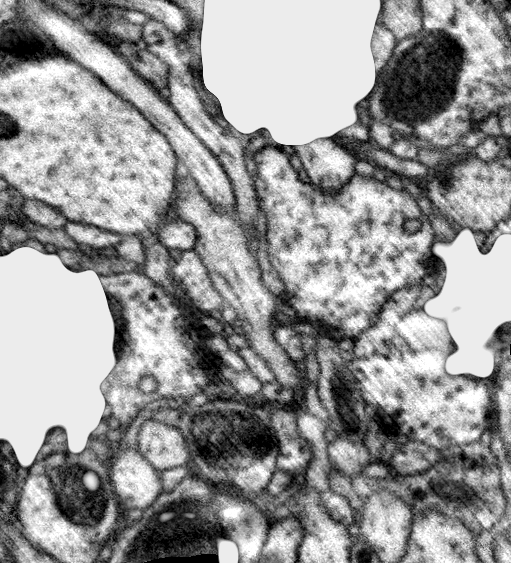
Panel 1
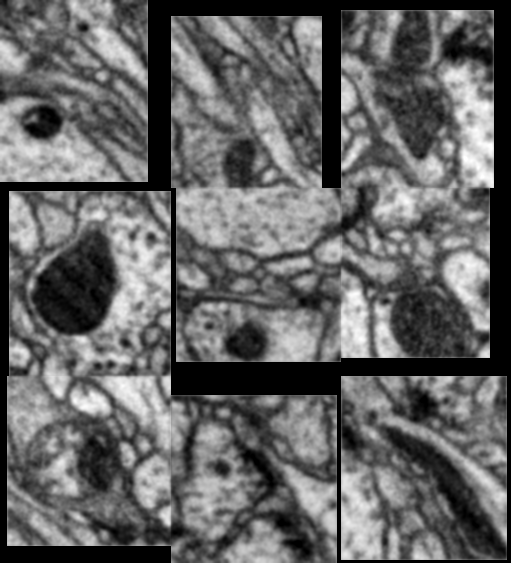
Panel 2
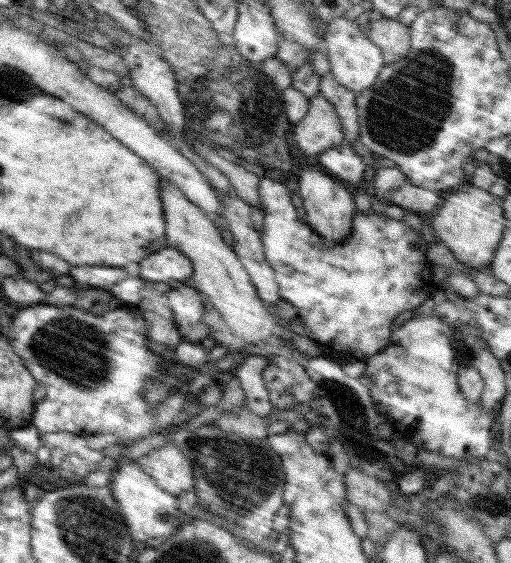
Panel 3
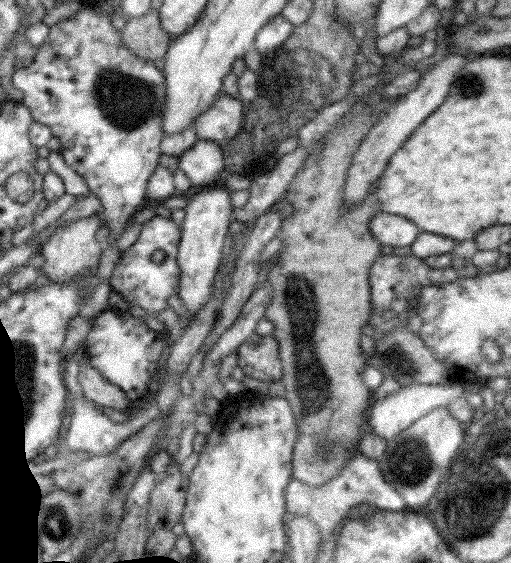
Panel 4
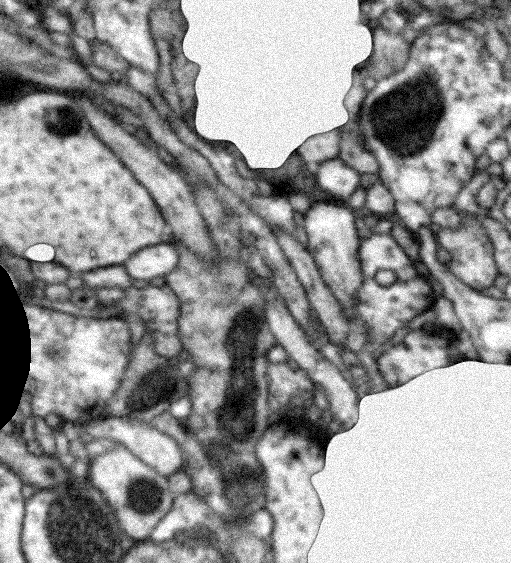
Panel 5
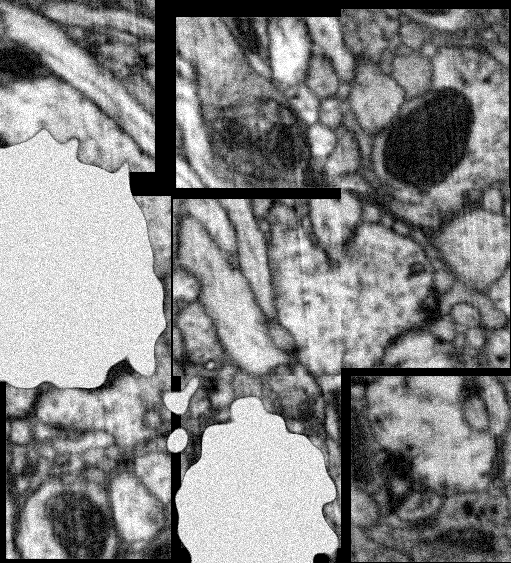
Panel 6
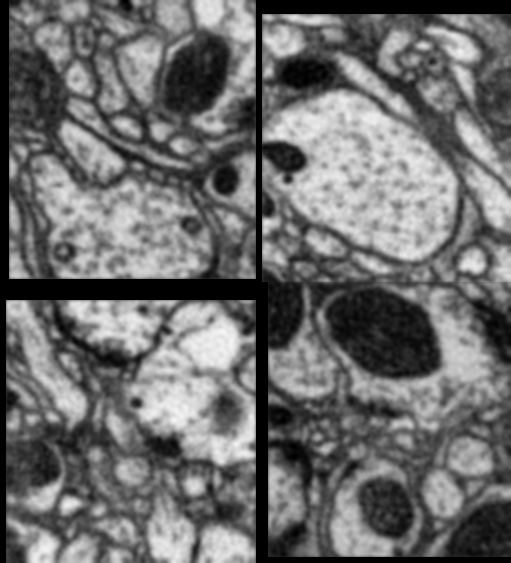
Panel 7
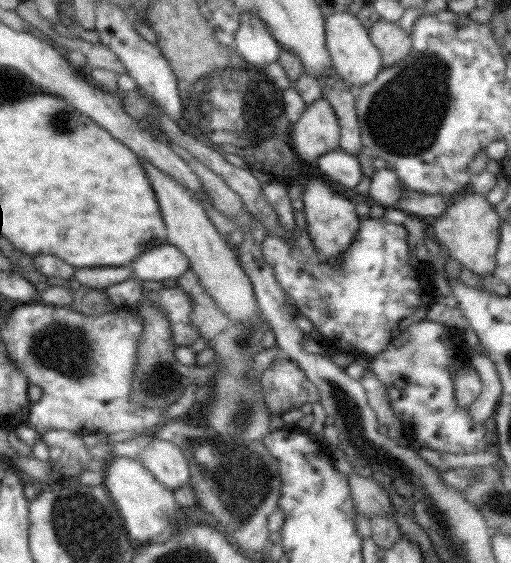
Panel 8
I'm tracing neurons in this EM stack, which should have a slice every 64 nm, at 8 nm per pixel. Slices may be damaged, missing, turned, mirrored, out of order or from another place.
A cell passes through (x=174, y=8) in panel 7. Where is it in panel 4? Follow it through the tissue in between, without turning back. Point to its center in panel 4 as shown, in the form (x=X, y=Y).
(x=143, y=37)

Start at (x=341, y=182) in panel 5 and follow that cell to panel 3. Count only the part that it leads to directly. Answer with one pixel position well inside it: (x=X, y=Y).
(x=340, y=162)

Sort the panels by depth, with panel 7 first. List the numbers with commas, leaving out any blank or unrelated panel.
7, 1, 6, 3, 8, 2, 5, 4

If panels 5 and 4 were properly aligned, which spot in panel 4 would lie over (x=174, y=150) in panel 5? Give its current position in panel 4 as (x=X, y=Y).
(x=361, y=120)

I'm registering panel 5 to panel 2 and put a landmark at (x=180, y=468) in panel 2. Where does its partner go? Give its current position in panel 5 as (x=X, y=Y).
(x=345, y=273)

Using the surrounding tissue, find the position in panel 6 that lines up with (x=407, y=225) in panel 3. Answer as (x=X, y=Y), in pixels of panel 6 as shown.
(x=413, y=247)

